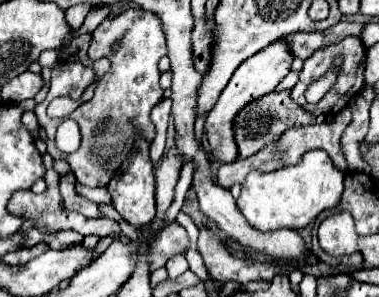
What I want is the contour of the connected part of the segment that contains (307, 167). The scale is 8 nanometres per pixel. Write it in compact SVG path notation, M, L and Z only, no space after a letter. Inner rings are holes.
M313 150L307 152L303 162L297 166L287 166L275 172L251 172L241 186L237 208L255 230L299 230L313 222L323 210L339 204L339 196L343 194L343 176L345 172L339 172L323 150Z

